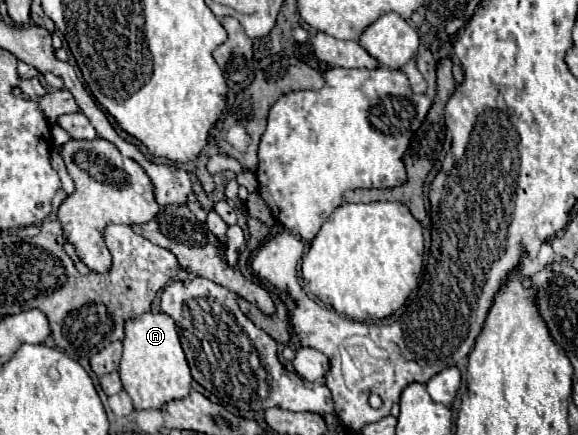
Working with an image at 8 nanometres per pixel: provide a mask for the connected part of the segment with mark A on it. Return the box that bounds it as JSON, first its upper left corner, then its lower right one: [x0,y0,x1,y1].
[120,313,192,409]

